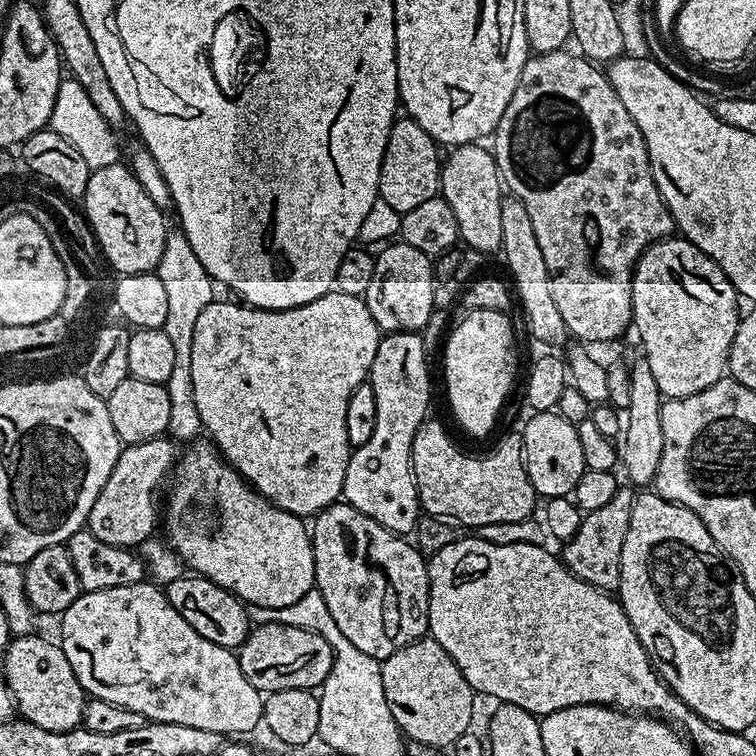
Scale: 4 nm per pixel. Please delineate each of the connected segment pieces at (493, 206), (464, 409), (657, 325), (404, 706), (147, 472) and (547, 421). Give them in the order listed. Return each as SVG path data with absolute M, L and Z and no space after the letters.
M461 144L447 153L440 169L440 195L458 218L460 240L469 249L483 254L500 252L502 242L502 202L506 192L502 187L496 158L487 147Z
M474 310L463 317L465 320L453 330L447 333L446 339L442 344L444 350L444 384L448 387L448 404L452 407L452 416L460 423L460 428L468 436L488 436L496 428L496 419L500 416L500 411L504 408L504 403L508 400L508 395L512 392L512 383L516 380L516 336L512 333L512 324L509 313L499 312L498 310Z
M683 238L657 240L641 254L632 269L632 324L640 335L642 355L650 362L650 371L664 398L682 398L714 386L725 379L730 346L740 325L741 301L736 287L722 274L722 270L698 246Z
M425 638L402 646L402 650L390 654L382 661L380 669L382 670L382 690L386 690L386 702L390 706L390 714L394 714L394 722L398 722L401 733L408 740L422 742L431 748L448 750L458 738L462 738L464 732L473 727L474 693L470 682L462 678L462 670L458 670L454 658L450 658L450 654L446 654L446 650L442 650L442 646L436 640Z
M157 438L141 444L129 444L121 451L114 470L110 470L110 478L106 478L106 486L102 486L98 498L94 498L94 506L90 506L86 528L94 534L94 538L108 542L110 546L131 549L151 538L162 516L162 504L156 501L156 495L164 484L164 475L173 471L178 460L178 448L175 446L171 439Z
M555 410L532 412L529 417L522 429L524 465L537 497L571 497L578 486L578 478L582 478L582 474L586 471L579 427L566 422L566 418L562 418Z

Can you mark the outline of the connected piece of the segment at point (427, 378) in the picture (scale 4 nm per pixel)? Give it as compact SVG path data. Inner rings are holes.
M389 332L381 339L378 350L372 353L372 371L370 373L370 383L374 386L374 399L378 406L378 419L376 419L374 425L374 435L370 437L370 442L366 442L366 446L355 449L349 455L348 465L346 466L346 482L344 483L343 499L347 503L353 504L362 514L374 518L374 522L378 522L386 530L397 534L411 533L422 515L420 495L416 489L416 479L412 473L412 447L414 446L414 434L418 434L420 425L424 423L426 417L429 415L428 403L432 400L432 376L428 373L428 360L430 360L430 354L424 349L423 338L420 332Z

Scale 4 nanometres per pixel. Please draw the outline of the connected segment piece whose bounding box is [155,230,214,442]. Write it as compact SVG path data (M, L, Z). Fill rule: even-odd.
M179 230L169 231L155 273L158 278L162 278L162 287L166 289L167 313L163 330L174 346L174 370L170 373L166 385L170 394L170 422L167 435L177 441L188 442L199 437L196 435L201 435L202 432L198 406L194 406L194 390L190 382L190 345L194 343L194 322L198 322L202 310L206 310L206 306L214 299L214 281L209 276L206 266L198 262L198 254L194 254L190 242L186 242L184 233Z

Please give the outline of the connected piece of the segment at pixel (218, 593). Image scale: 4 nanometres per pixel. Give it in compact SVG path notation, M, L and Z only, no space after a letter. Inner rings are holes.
M181 574L177 580L166 586L166 595L170 606L202 634L202 638L214 642L214 646L239 649L240 643L248 637L250 631L250 612L243 600L230 590L210 582L205 576Z

